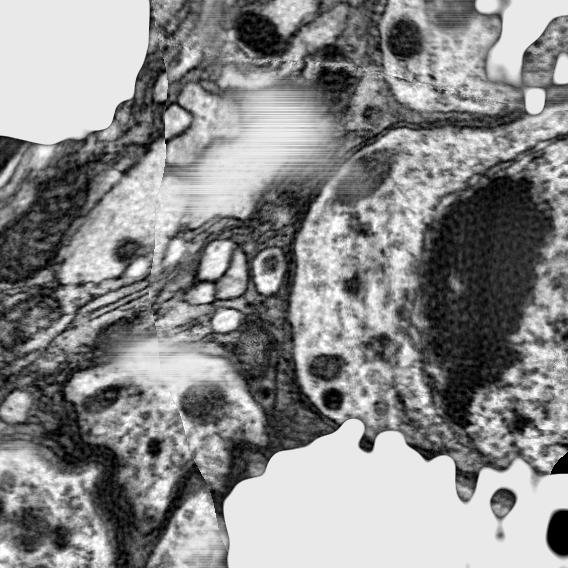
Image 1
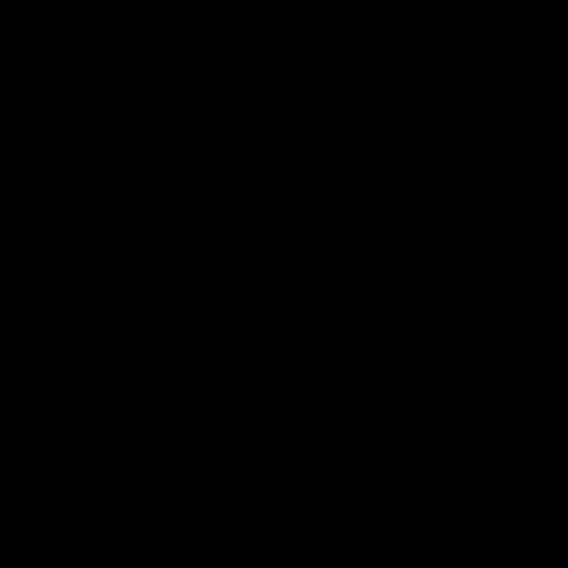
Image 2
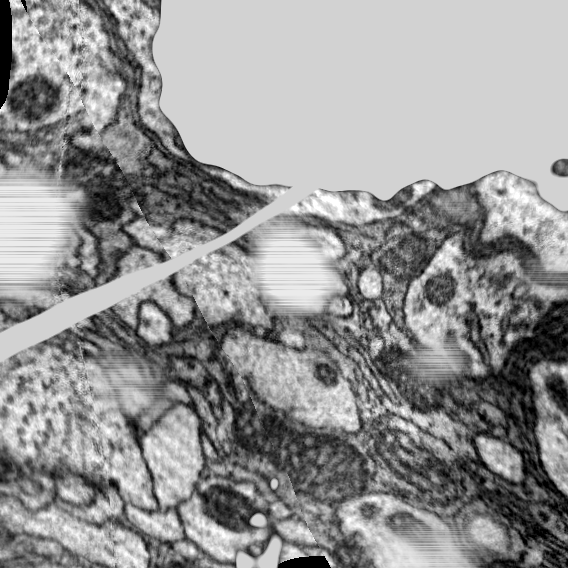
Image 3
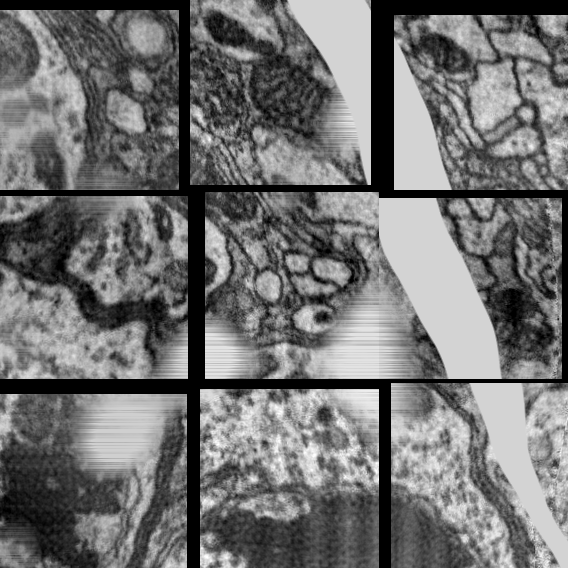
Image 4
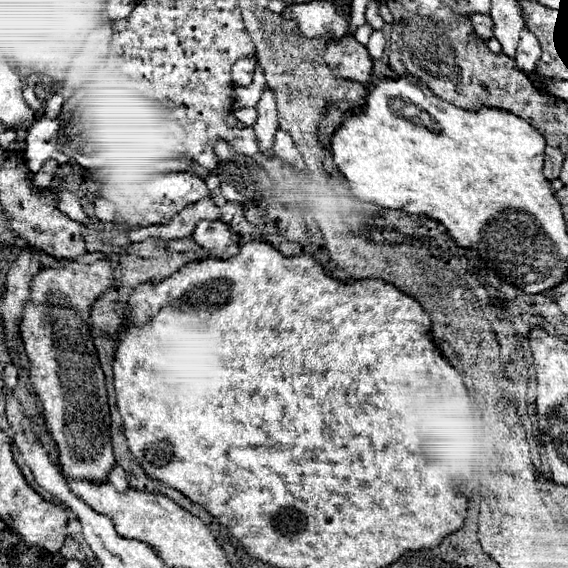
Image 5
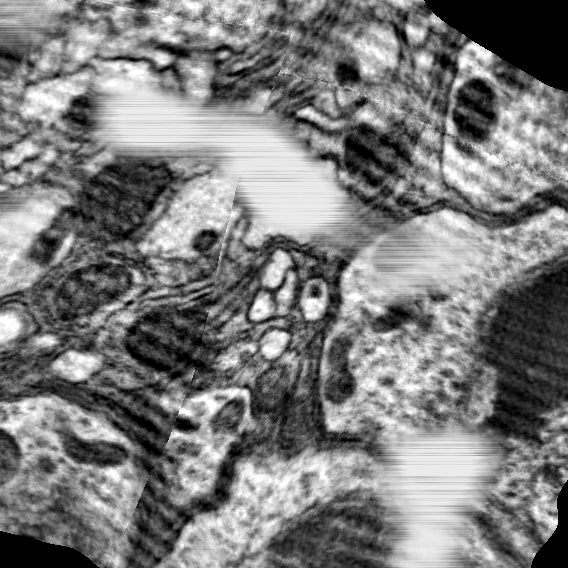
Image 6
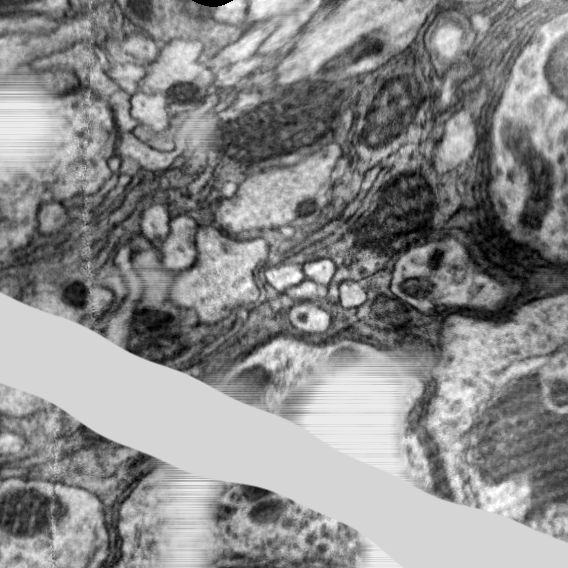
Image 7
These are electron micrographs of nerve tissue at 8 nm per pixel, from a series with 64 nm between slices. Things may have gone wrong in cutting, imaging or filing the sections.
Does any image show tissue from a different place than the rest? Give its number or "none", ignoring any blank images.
5

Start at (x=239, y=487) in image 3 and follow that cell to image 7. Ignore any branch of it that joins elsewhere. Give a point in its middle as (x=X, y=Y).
(x=180, y=80)

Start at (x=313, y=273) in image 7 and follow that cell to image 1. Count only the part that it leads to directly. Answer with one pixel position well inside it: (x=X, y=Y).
(x=201, y=294)

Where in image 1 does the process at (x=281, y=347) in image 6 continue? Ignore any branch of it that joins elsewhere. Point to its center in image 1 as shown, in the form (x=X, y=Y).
(x=224, y=321)

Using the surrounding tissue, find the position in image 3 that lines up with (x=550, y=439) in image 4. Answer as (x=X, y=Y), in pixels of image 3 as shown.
(x=94, y=87)

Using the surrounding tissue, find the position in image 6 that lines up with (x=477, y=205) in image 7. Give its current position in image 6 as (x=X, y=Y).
(x=126, y=403)

